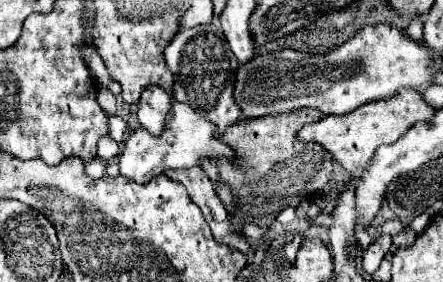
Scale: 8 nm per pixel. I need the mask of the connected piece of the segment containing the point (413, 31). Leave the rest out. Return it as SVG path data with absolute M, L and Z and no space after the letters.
M417 17L415 21L411 21L405 33L407 33L407 37L411 37L413 41L417 41L417 43L423 43L423 23L421 23L421 19Z

